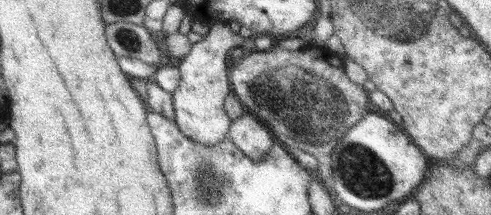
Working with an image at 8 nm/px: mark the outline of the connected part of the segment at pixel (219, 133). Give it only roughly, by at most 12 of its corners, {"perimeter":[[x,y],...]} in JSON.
{"perimeter":[[226,21],[180,60],[178,129],[200,145],[229,137],[226,57],[246,43]]}

